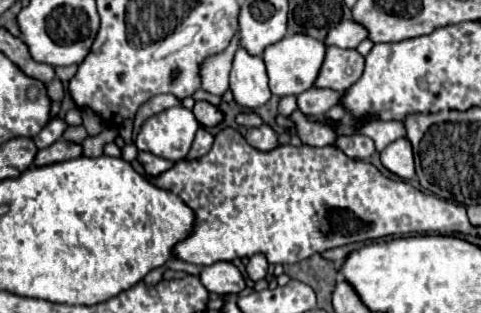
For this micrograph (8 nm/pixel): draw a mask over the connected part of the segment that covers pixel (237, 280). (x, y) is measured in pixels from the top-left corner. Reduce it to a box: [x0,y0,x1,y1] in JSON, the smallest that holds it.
[199,263,245,295]

